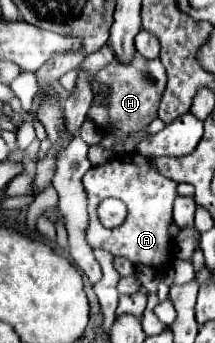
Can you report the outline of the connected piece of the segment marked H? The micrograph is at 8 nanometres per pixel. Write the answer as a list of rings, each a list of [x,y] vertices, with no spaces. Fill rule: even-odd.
[[[142,55],[134,57],[134,63],[130,63],[130,67],[126,67],[124,63],[118,63],[118,59],[114,59],[108,67],[104,67],[96,79],[100,83],[106,83],[112,91],[110,91],[110,107],[100,107],[96,103],[92,103],[90,107],[90,117],[94,119],[94,123],[100,129],[106,129],[108,123],[114,123],[120,131],[132,133],[132,131],[142,131],[146,129],[146,125],[150,121],[156,119],[158,113],[158,105],[162,99],[162,93],[166,89],[166,71],[160,63],[160,59],[142,59]]]

